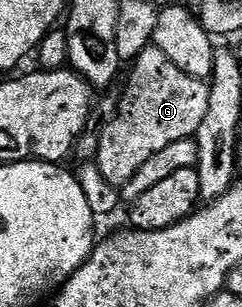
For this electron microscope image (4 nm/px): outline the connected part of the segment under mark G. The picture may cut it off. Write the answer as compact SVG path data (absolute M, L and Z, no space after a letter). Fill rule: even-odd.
M150 45L147 49L143 49L143 53L139 53L137 59L132 60L131 67L133 72L130 73L129 84L125 87L125 99L123 95L116 117L101 134L95 160L99 173L112 187L118 189L131 181L135 173L138 173L151 157L167 149L173 142L193 139L199 125L203 125L203 117L209 104L209 83L183 73L183 69L179 69L179 65L175 65L175 61L171 61L171 57L163 53L163 49Z

